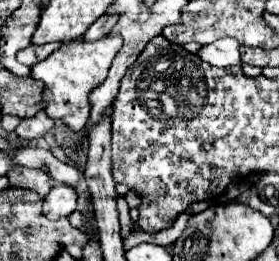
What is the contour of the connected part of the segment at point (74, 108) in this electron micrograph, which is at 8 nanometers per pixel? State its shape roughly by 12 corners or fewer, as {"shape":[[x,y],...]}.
{"shape":[[122,37],[70,41],[32,67],[46,115],[72,131],[90,115]]}

